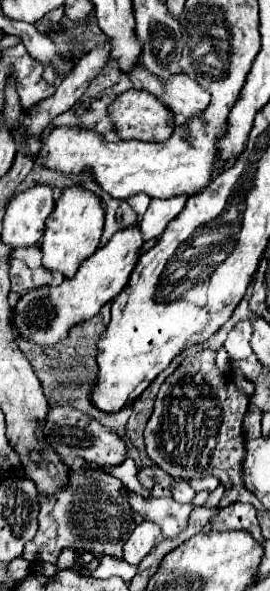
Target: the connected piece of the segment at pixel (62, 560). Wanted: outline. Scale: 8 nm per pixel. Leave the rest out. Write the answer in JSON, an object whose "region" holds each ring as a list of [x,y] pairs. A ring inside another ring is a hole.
{"region":[[[71,549],[63,551],[63,553],[59,555],[57,567],[59,567],[59,569],[75,569],[75,571],[85,569],[85,567],[75,567],[75,557],[77,557],[77,551],[71,551]]]}

